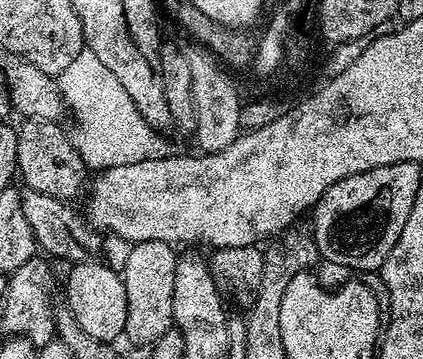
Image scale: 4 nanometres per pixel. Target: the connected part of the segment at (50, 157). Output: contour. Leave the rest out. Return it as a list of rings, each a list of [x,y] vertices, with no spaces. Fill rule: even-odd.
[[[28,120],[18,130],[18,156],[16,168],[23,185],[29,186],[35,192],[45,193],[46,196],[63,200],[74,200],[81,197],[86,186],[84,174],[86,167],[82,156],[75,148],[69,131],[60,127],[59,121]]]

